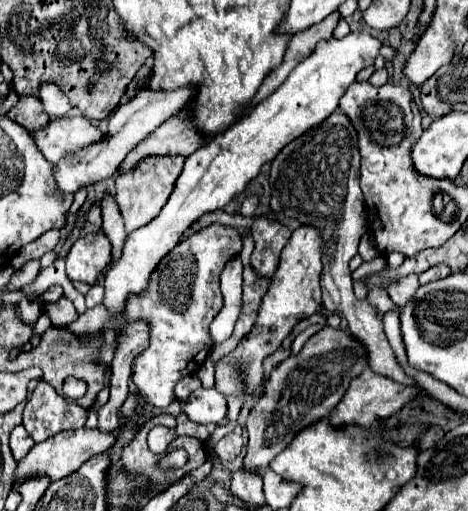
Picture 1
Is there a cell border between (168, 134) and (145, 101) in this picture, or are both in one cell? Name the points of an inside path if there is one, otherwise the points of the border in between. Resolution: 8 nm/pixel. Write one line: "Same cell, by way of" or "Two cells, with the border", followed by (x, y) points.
Two cells, with the border (116, 174), (117, 167), (119, 167), (129, 151), (132, 151), (149, 133), (162, 126), (167, 119), (180, 114)

